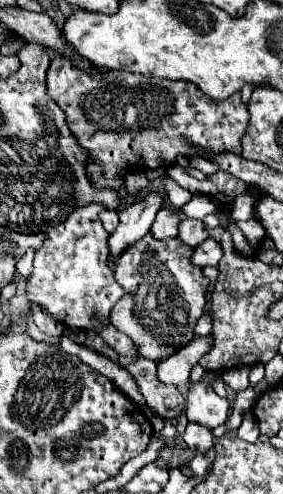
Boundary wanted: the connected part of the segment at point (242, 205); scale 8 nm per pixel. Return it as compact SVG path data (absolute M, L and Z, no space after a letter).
M250 193L250 197L236 197L234 199L234 207L230 211L232 219L234 221L246 221L246 219L252 219L252 213L254 213L254 201L256 195Z

